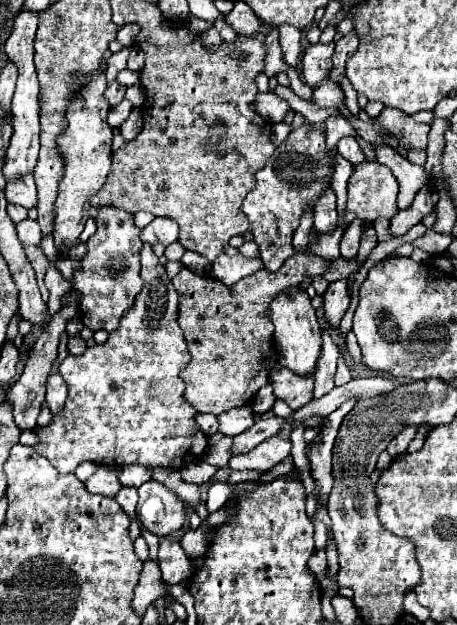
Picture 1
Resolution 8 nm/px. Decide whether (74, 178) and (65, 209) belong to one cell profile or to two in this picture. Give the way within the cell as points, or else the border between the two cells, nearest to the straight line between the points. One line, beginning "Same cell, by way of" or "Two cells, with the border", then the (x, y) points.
Same cell, by way of (69, 193)

